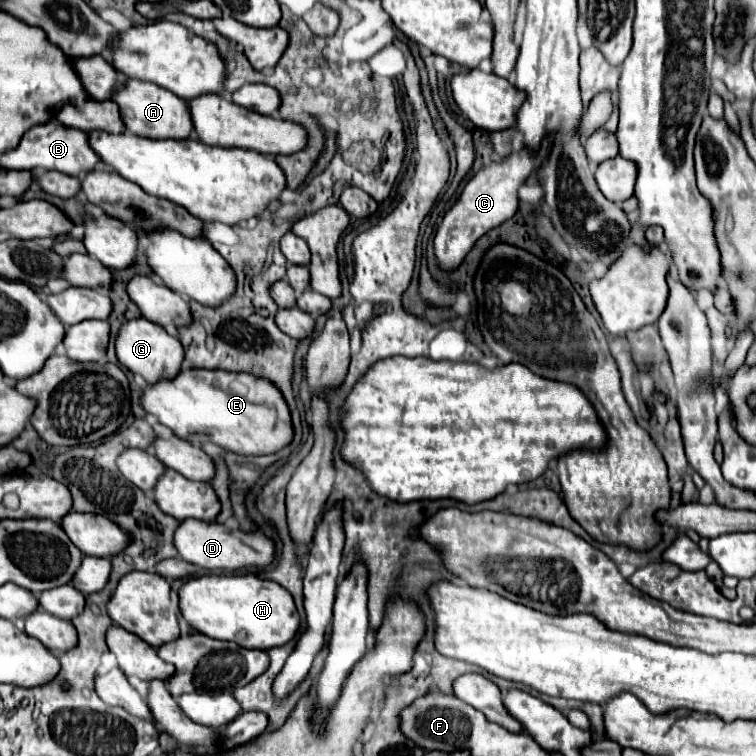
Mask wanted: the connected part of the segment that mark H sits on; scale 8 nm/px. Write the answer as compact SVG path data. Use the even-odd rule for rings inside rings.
M202 575L190 577L178 595L180 617L212 639L240 643L248 649L272 649L294 639L300 627L292 595L270 579L248 575Z

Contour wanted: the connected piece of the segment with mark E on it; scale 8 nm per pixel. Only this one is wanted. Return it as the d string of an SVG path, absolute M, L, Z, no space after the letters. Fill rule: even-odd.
M184 369L172 381L164 379L156 385L146 385L142 391L142 407L156 415L158 421L170 427L180 439L202 443L204 435L210 435L214 445L238 455L272 455L288 447L294 439L292 415L284 395L272 381L252 373L234 373L224 369Z

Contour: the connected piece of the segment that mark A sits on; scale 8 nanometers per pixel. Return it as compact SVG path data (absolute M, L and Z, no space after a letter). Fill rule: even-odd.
M126 79L124 85L120 85L116 89L112 101L116 101L120 105L126 129L134 135L142 135L148 139L178 139L178 141L192 137L194 125L192 125L188 101L180 99L178 95L174 95L154 83Z

